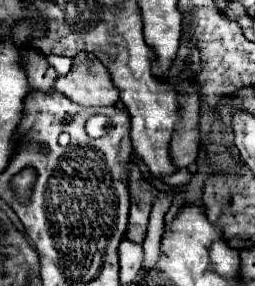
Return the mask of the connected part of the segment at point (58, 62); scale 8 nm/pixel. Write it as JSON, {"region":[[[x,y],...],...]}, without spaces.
{"region":[[[49,55],[46,56],[46,60],[48,60],[48,64],[56,70],[58,76],[60,76],[60,74],[66,74],[66,72],[70,70],[70,66],[72,66],[72,60],[66,58],[66,56]]]}

